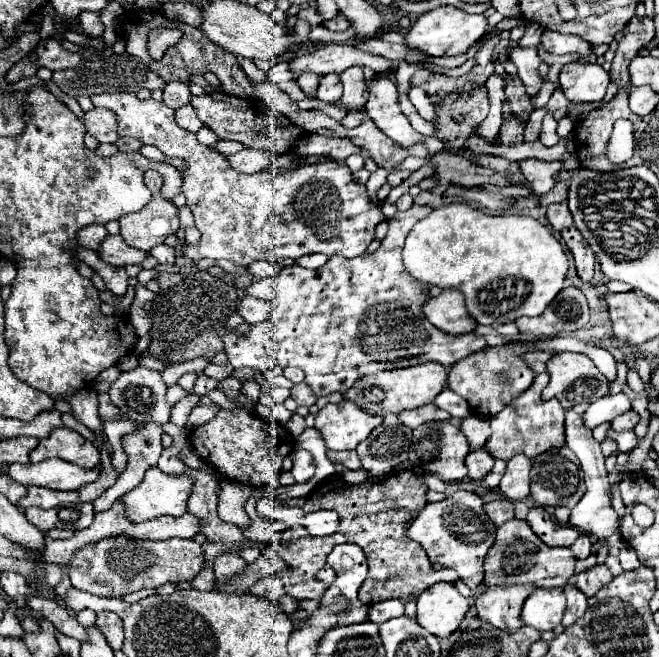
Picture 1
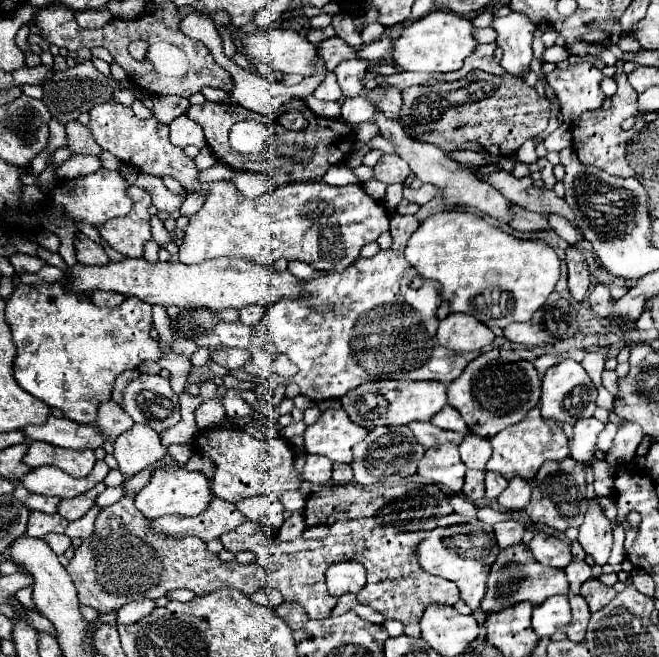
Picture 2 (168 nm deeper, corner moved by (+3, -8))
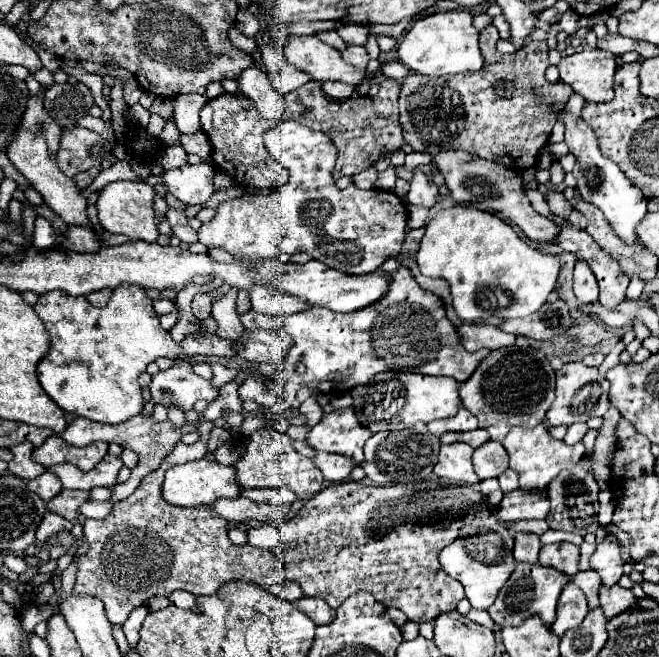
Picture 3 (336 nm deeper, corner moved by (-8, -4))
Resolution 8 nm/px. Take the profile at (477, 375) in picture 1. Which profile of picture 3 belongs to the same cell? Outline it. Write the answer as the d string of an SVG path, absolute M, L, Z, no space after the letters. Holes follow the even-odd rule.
M516 345L496 349L478 365L474 375L460 385L460 399L462 407L478 419L478 427L486 429L494 441L502 443L514 425L536 427L544 421L554 401L554 369L544 351L520 349Z

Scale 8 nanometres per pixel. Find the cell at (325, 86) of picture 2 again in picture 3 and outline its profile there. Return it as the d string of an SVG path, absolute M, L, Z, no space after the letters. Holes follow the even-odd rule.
M326 81L326 83L322 85L322 89L324 89L324 93L326 93L328 97L338 99L338 101L344 101L344 99L352 97L352 93L354 93L354 87L352 87L352 85L338 83L338 81Z

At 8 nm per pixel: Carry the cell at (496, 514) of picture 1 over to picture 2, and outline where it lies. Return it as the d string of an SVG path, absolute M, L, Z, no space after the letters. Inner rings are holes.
M507 519L507 521L501 521L501 523L495 523L493 525L493 531L495 531L495 537L497 537L497 543L501 549L505 547L511 547L515 543L521 541L523 537L523 525L513 521L513 519Z

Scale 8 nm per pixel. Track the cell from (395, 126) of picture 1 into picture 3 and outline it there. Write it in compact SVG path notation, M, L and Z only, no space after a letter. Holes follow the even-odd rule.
M442 151L440 155L434 157L436 165L440 167L446 185L450 189L450 195L456 203L476 203L478 209L494 213L500 219L510 219L514 225L518 225L522 229L522 233L536 241L536 243L554 243L556 237L560 235L560 227L550 221L548 217L536 213L526 197L526 191L522 187L522 177L520 173L492 163L492 161L484 161L478 155L466 153L466 151Z

